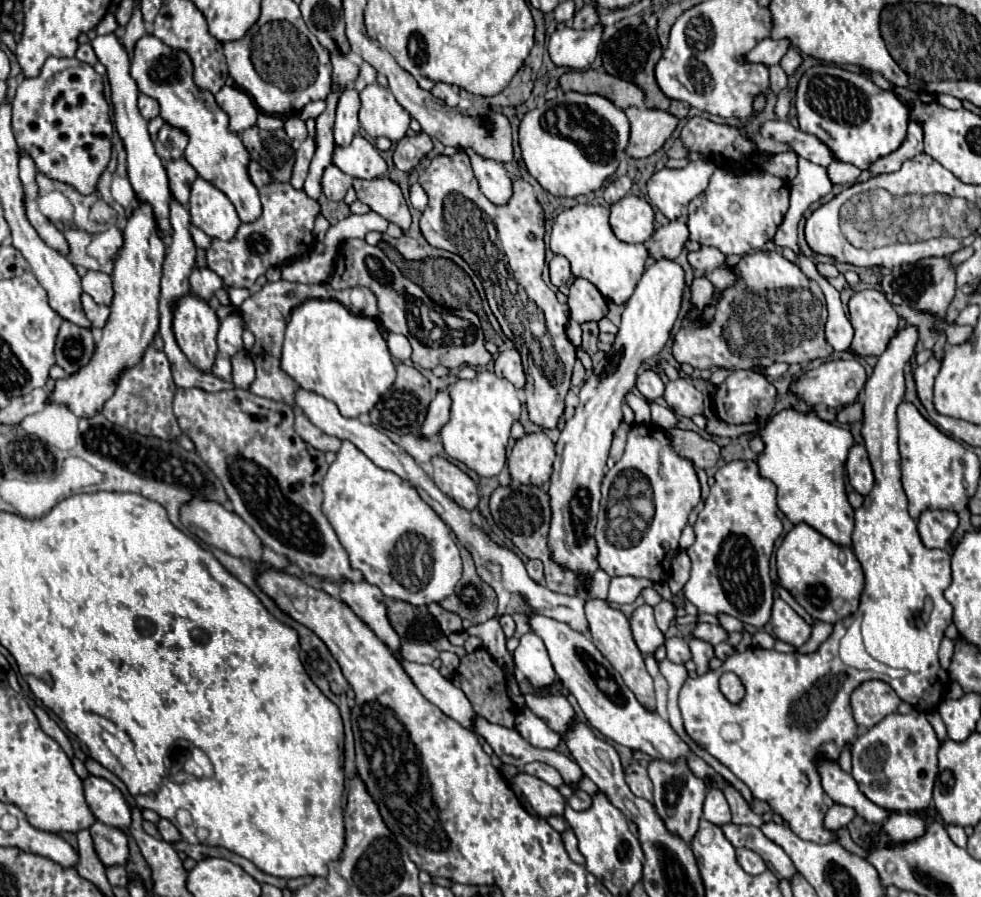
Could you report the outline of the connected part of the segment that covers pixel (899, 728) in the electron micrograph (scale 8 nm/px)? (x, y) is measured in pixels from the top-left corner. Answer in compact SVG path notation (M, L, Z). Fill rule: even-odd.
M895 712L853 742L851 776L855 778L859 790L877 806L889 812L921 812L931 802L933 782L937 776L937 750L939 742L925 712Z

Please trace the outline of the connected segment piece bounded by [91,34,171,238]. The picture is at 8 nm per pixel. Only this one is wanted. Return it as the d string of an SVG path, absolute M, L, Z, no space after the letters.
M105 34L105 36L97 36L91 42L99 62L107 68L107 78L111 84L111 92L113 92L113 106L115 106L115 124L117 124L117 132L125 144L127 150L127 178L129 184L133 186L137 200L141 204L149 204L153 208L153 216L157 218L157 234L161 234L161 238L171 234L171 222L169 222L169 202L171 202L171 192L169 192L169 180L165 174L165 166L161 162L161 158L155 152L155 146L149 138L147 132L147 120L139 114L137 108L137 84L129 74L129 56L119 40L117 34Z

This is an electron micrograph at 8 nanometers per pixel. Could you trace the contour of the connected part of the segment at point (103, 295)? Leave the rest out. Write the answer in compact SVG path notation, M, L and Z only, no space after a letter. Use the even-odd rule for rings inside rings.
M89 270L89 272L83 276L83 292L91 294L91 298L93 298L97 304L109 306L109 304L111 304L111 298L113 298L111 276L105 274L105 272L93 272L93 270Z

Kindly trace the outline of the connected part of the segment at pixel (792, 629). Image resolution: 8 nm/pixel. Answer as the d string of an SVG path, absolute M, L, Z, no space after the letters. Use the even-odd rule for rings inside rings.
M781 598L773 602L773 614L771 614L771 626L775 638L789 642L793 646L803 646L811 636L811 626Z

